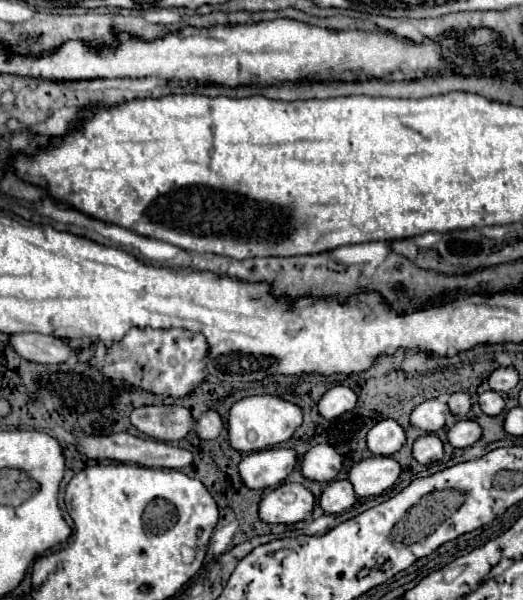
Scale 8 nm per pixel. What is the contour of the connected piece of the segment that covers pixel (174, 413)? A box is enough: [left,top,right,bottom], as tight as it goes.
[130,405,192,441]

